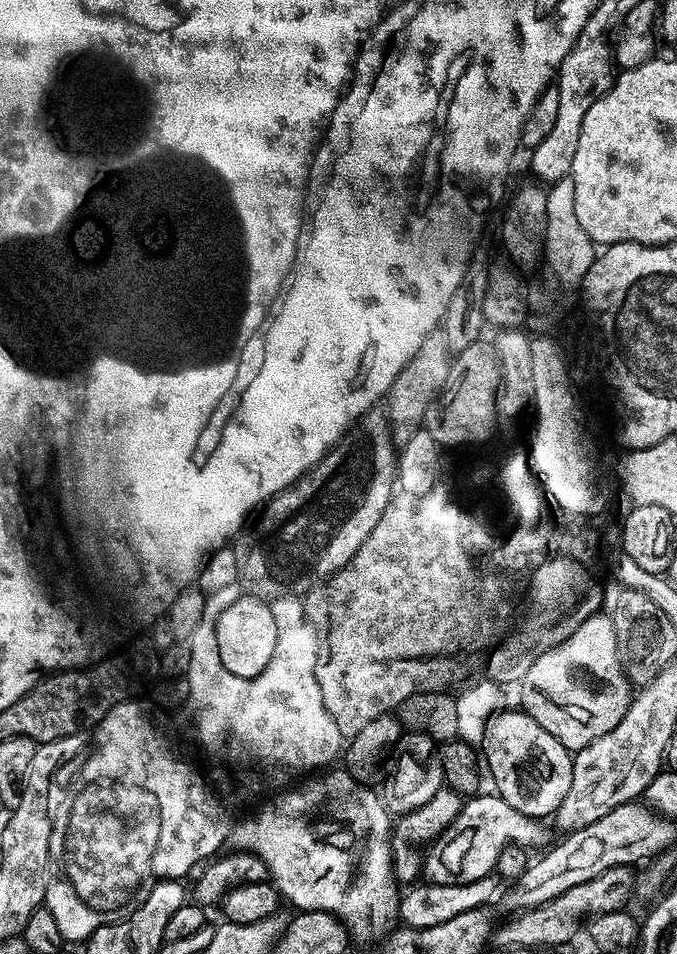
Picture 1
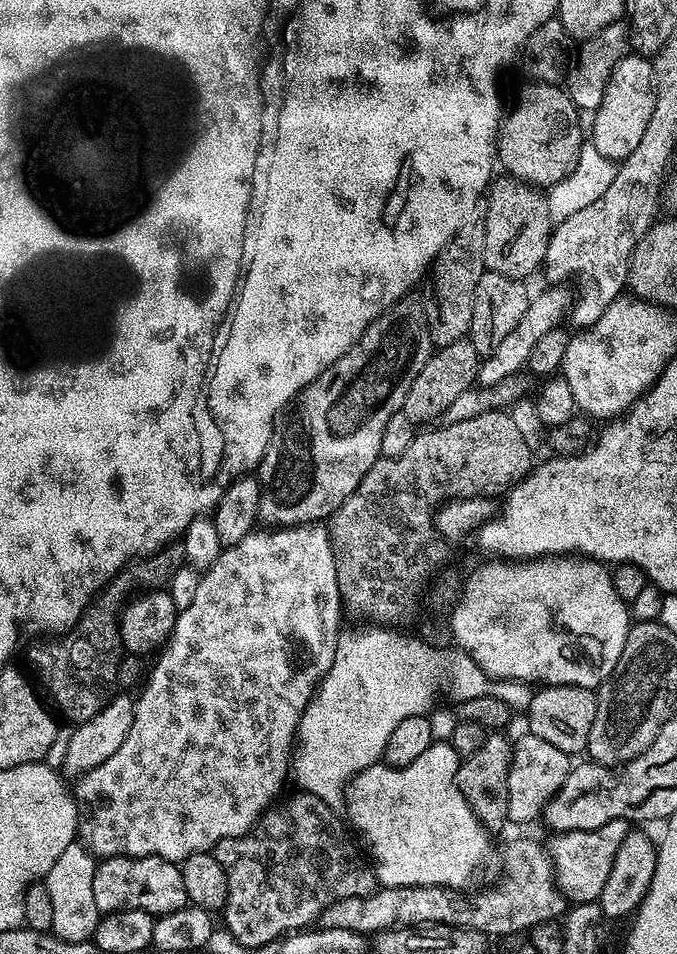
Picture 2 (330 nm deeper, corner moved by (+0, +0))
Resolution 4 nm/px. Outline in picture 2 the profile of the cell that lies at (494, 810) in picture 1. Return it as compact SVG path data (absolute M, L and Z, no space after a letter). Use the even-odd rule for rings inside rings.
M611 819L596 829L587 829L584 832L557 831L552 836L553 840L547 841L546 851L551 857L556 886L564 895L565 901L578 905L595 903L599 899L602 888L609 878L614 854L617 853L628 831L630 831L629 821Z

